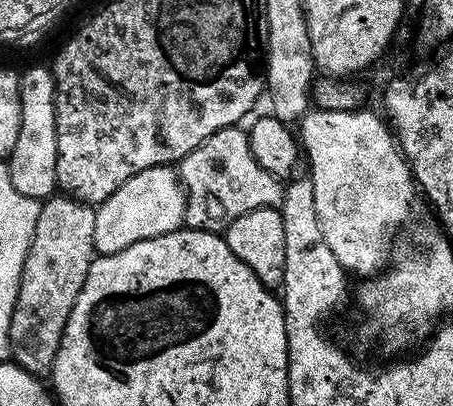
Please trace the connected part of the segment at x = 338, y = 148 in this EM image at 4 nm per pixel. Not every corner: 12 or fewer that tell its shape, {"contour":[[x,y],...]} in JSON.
{"contour":[[365,107],[299,119],[315,216],[361,279],[390,264],[413,170]]}

